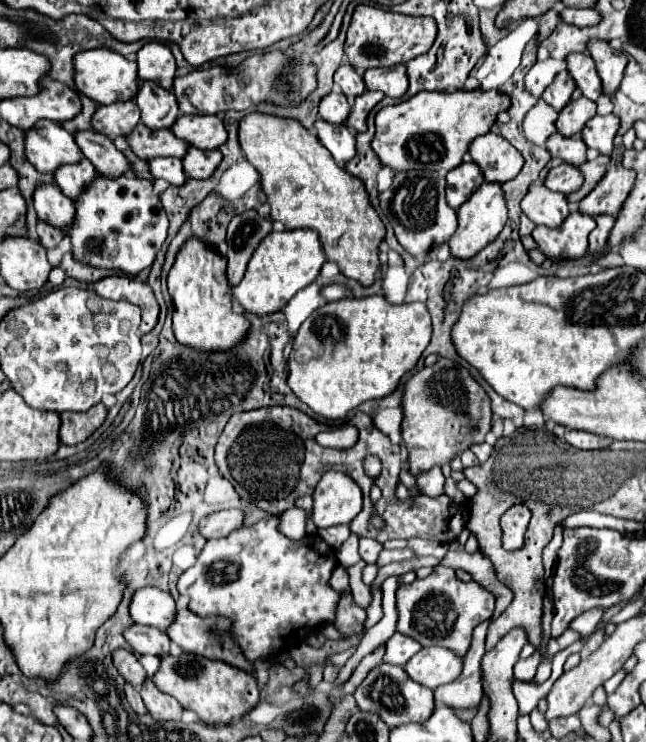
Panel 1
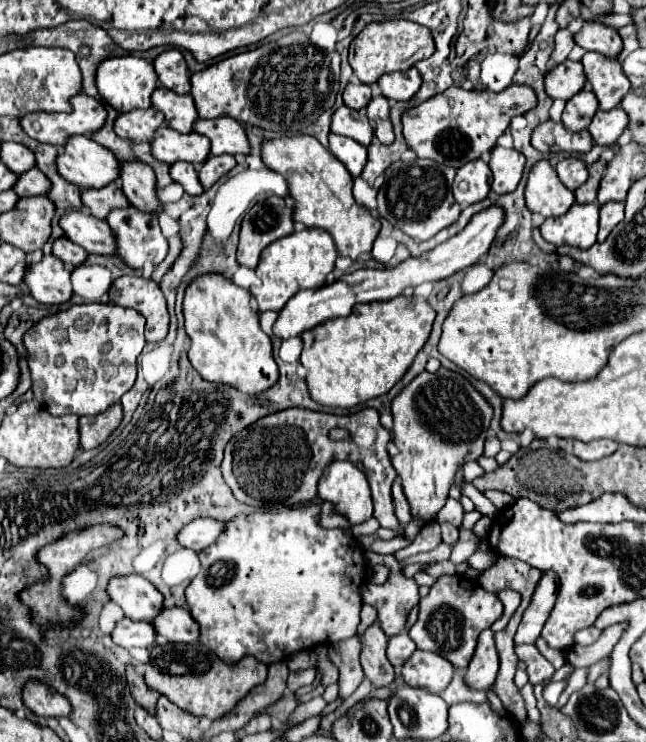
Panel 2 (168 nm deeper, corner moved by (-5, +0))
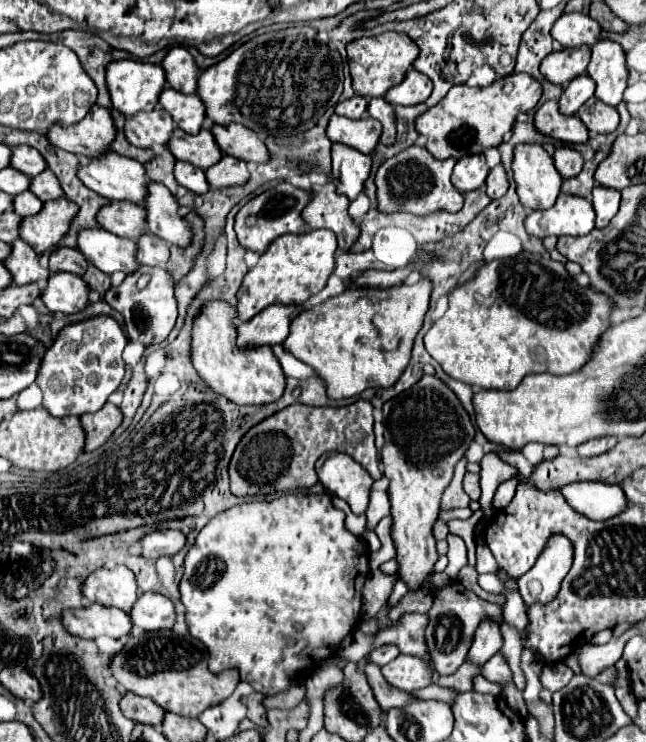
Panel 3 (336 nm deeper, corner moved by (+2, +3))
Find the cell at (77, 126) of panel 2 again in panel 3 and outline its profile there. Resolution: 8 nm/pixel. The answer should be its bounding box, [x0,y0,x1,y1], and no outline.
[46,104,114,158]

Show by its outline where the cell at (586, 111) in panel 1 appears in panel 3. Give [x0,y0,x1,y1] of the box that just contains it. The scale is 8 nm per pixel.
[558,74,594,116]

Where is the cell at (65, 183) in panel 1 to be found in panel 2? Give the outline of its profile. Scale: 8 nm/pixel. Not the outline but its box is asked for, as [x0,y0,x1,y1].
[81,183,131,219]

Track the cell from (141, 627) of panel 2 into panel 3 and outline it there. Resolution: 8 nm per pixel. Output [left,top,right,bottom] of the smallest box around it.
[64,604,132,638]

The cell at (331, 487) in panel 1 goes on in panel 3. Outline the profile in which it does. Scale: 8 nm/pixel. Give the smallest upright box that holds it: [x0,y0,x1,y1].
[316,452,374,514]

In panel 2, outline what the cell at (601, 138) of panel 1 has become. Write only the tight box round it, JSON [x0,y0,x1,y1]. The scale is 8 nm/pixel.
[589,107,627,145]

